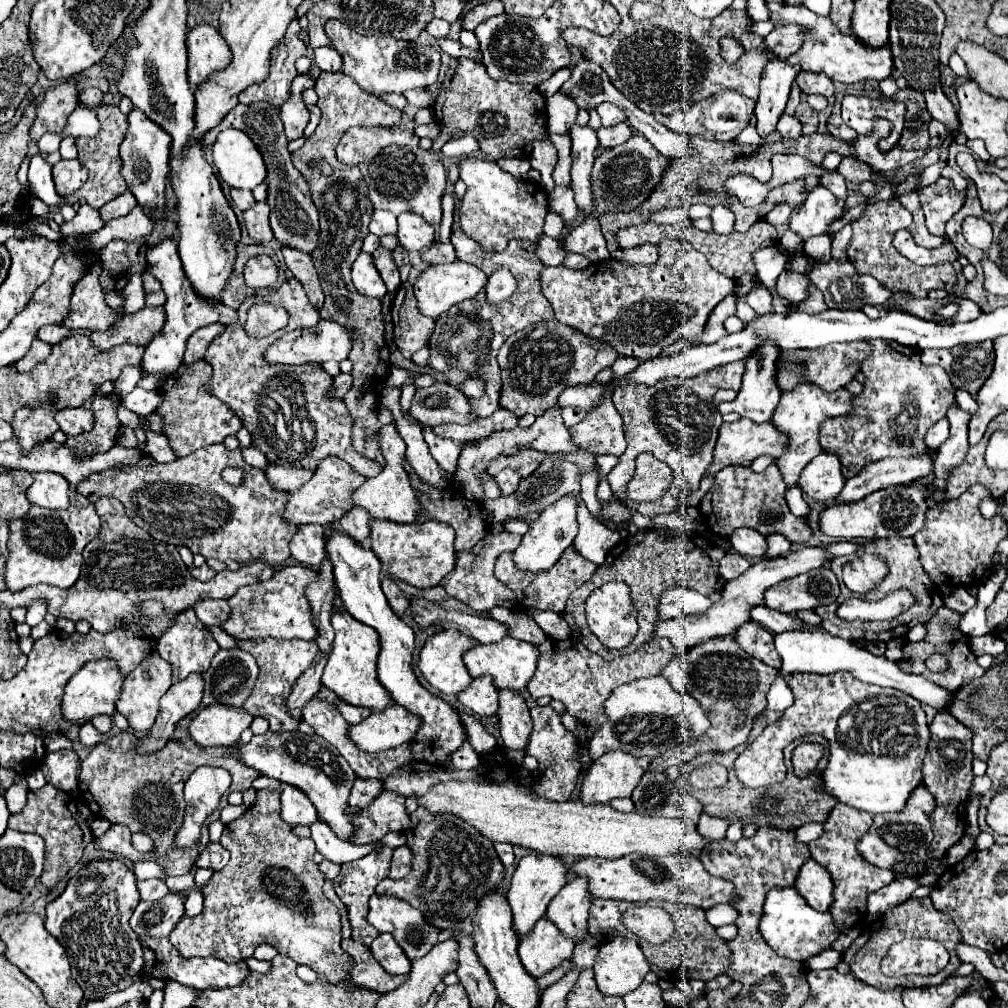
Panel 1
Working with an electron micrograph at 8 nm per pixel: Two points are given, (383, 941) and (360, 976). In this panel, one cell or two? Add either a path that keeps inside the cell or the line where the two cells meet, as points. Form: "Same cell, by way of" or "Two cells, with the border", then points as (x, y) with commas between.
Two cells, with the border (370, 947), (370, 950), (372, 951), (374, 958), (382, 965), (382, 968), (384, 968), (386, 972), (389, 972), (393, 975), (408, 975)

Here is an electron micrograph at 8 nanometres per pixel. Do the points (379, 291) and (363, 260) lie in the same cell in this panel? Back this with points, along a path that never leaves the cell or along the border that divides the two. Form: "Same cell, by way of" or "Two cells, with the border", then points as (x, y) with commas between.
Same cell, by way of (373, 289)

